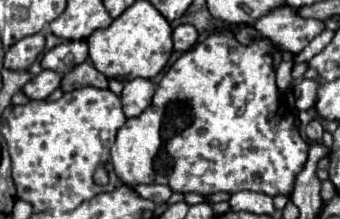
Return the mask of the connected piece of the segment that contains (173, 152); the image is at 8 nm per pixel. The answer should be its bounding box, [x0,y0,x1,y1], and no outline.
[112,28,308,196]

